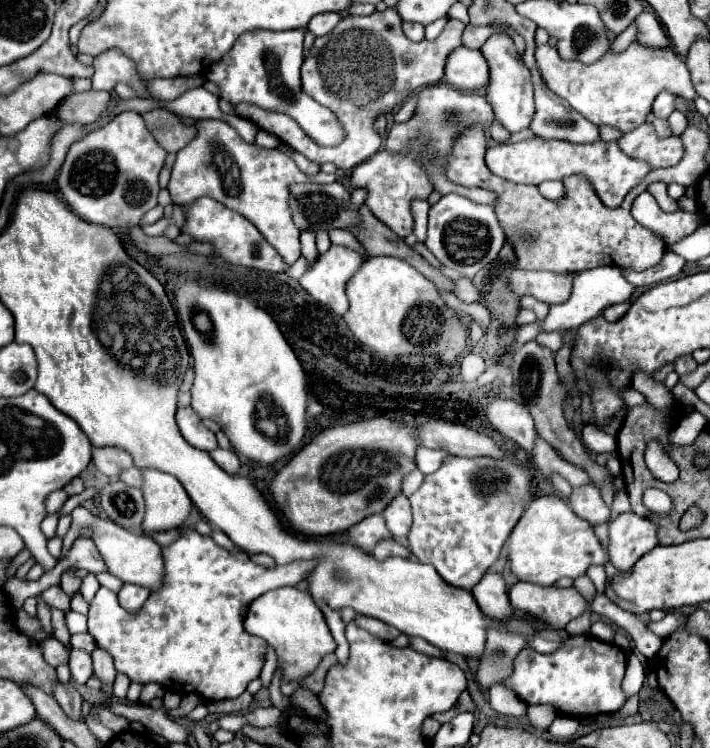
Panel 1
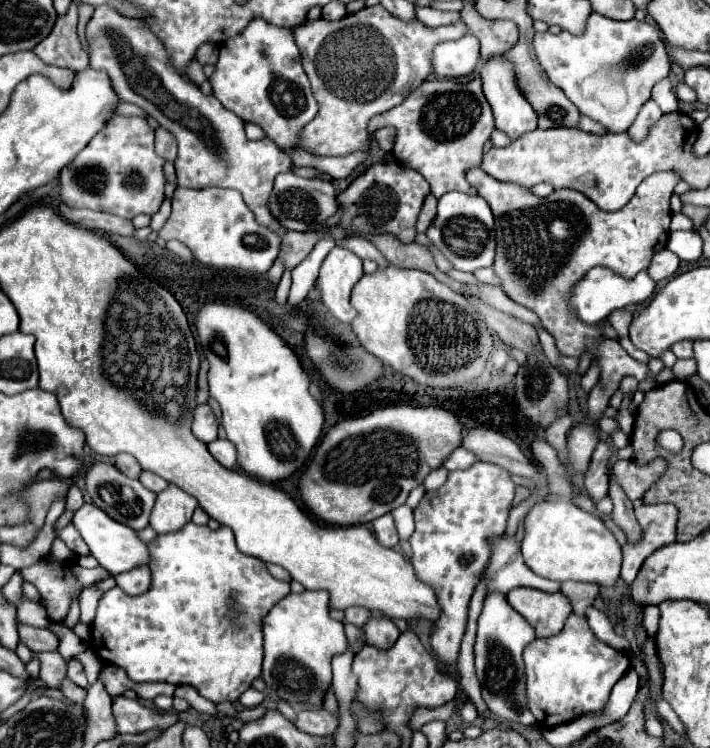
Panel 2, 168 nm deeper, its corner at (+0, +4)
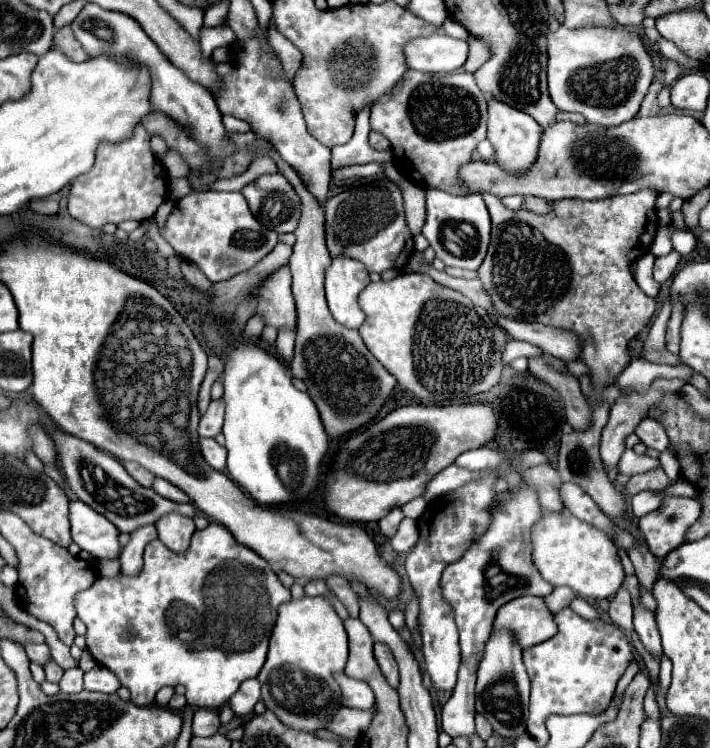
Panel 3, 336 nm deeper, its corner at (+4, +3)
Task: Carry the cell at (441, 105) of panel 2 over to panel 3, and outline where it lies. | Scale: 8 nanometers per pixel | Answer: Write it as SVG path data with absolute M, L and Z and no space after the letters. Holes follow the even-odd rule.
M408 69L388 93L374 101L370 127L392 143L394 165L402 175L420 185L436 185L464 195L468 191L456 181L456 171L472 159L478 143L486 139L486 107L484 93L478 89L474 75L466 71L420 73Z

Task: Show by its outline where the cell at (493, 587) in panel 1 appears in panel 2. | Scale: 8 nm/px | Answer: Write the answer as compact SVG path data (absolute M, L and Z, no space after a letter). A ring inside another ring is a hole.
M488 592L484 598L484 608L478 618L478 636L476 636L476 676L482 686L482 698L494 714L504 720L520 722L534 726L536 720L526 706L526 678L522 650L536 640L536 630L524 616L520 616L508 602L502 592Z

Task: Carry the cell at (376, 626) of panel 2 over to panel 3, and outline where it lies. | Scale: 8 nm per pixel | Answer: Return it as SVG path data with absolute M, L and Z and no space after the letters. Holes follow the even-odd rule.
M376 643L374 645L374 657L376 657L376 661L378 661L378 665L380 665L380 669L382 669L386 681L388 681L388 685L398 689L398 665L396 665L396 661L392 657L392 651L386 645Z

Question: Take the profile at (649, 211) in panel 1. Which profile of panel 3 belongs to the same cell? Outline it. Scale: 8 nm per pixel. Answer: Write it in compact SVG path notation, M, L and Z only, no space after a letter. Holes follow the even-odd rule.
M672 225L668 227L660 227L652 245L650 245L650 253L654 253L656 257L662 257L662 255L668 255L672 251L672 243L670 243L670 231L676 229Z

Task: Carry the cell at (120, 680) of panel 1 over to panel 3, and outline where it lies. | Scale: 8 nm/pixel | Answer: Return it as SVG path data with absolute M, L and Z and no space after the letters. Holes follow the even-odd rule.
M96 665L88 673L84 673L84 689L86 691L116 693L118 687L120 687L120 681L116 681L116 675L112 675L112 671L104 669L102 665Z

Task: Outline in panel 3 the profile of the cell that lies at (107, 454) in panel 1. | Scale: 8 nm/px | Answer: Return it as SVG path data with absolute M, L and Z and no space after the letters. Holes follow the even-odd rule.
M126 461L124 467L126 467L126 471L128 471L128 473L130 473L142 487L152 487L154 473L150 473L150 471L146 471L144 467L140 467L138 463L130 463L130 461Z

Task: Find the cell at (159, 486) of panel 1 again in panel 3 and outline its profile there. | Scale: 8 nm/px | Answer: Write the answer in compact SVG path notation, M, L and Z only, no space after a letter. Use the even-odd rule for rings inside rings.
M170 513L168 517L156 521L156 529L158 539L174 553L184 553L190 547L192 533L196 531L194 521L178 513Z

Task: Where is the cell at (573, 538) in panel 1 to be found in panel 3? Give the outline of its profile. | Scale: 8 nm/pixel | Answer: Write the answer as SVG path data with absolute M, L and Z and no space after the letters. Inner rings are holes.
M564 511L564 513L546 513L532 531L534 531L532 545L534 545L536 567L540 569L542 577L554 587L566 585L582 599L588 597L606 599L620 589L626 575L616 545L596 527Z

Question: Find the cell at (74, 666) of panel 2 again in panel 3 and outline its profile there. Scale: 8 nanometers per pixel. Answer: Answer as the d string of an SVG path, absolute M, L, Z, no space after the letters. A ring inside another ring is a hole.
M74 667L74 669L68 669L68 671L64 671L64 675L62 675L62 679L60 679L60 691L66 691L66 693L78 693L78 691L82 691L84 687L82 687L82 669L78 669L78 667Z

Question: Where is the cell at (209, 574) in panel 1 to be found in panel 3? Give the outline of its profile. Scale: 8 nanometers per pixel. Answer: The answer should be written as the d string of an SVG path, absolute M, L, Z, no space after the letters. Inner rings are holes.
M210 523L206 529L202 531L196 531L194 537L192 537L192 545L188 549L188 553L172 553L164 543L160 543L158 539L156 541L150 541L144 549L144 567L140 569L140 573L136 575L124 575L124 573L118 573L116 577L98 577L96 583L86 589L84 593L78 593L74 597L74 603L76 603L76 611L78 611L78 617L82 619L82 623L86 625L86 645L88 645L88 651L92 653L92 657L104 665L106 669L110 669L118 681L130 689L130 695L132 695L132 701L136 705L152 705L154 703L154 697L158 693L158 689L162 689L164 685L184 685L186 687L186 699L188 699L188 705L194 705L194 707L206 707L206 709L218 709L222 703L226 703L240 687L242 681L246 679L252 679L260 673L264 661L266 661L266 651L268 651L268 639L270 639L270 633L272 633L272 627L276 623L276 617L278 617L278 607L282 603L286 603L290 599L290 591L280 583L278 575L272 571L270 573L270 565L268 561L264 561L258 553L254 553L252 549L240 545L232 533L220 525L220 523ZM226 565L226 593L206 593L206 581L208 581L208 573L214 573L218 571L220 567Z

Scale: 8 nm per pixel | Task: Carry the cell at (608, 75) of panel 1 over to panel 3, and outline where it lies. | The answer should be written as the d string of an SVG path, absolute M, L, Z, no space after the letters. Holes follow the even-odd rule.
M560 27L548 35L548 91L552 103L560 111L574 111L584 115L588 123L614 127L638 115L640 103L654 79L652 59L640 41L638 33L624 27L616 29L568 29Z

